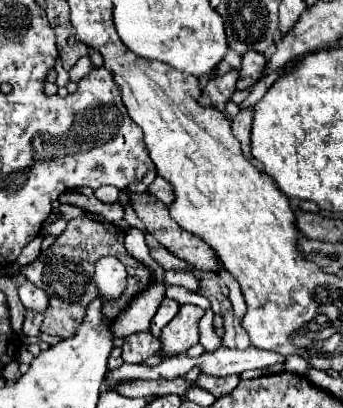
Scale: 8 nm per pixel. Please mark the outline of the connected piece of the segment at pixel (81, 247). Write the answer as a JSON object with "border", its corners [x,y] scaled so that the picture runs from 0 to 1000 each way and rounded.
{"border":[[[233,529],[233,534],[216,534],[198,549],[198,559],[187,564],[187,574],[175,583],[163,583],[157,598],[140,613],[128,613],[93,647],[58,657],[58,667],[93,696],[122,706],[140,725],[140,755],[128,765],[128,789],[117,804],[128,819],[152,819],[152,824],[175,824],[175,828],[216,824],[222,804],[239,789],[257,740],[292,725],[286,701],[274,691],[274,647],[297,627],[350,632],[350,642],[367,652],[367,667],[373,667],[367,711],[356,716],[356,730],[321,735],[327,770],[350,770],[402,716],[414,716],[420,706],[431,706],[443,696],[443,672],[431,667],[431,657],[420,647],[408,647],[397,632],[385,632],[379,623],[367,623],[362,578],[367,578],[367,564],[356,564],[344,549],[274,544],[274,539]]]}

